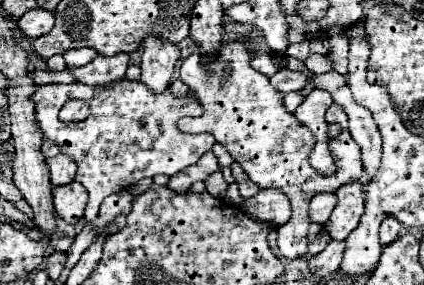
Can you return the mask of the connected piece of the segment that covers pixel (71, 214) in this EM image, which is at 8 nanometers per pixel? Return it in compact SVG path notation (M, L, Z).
M73 181L65 187L53 187L53 201L57 215L67 223L75 225L83 217L87 205L87 191L83 185Z

